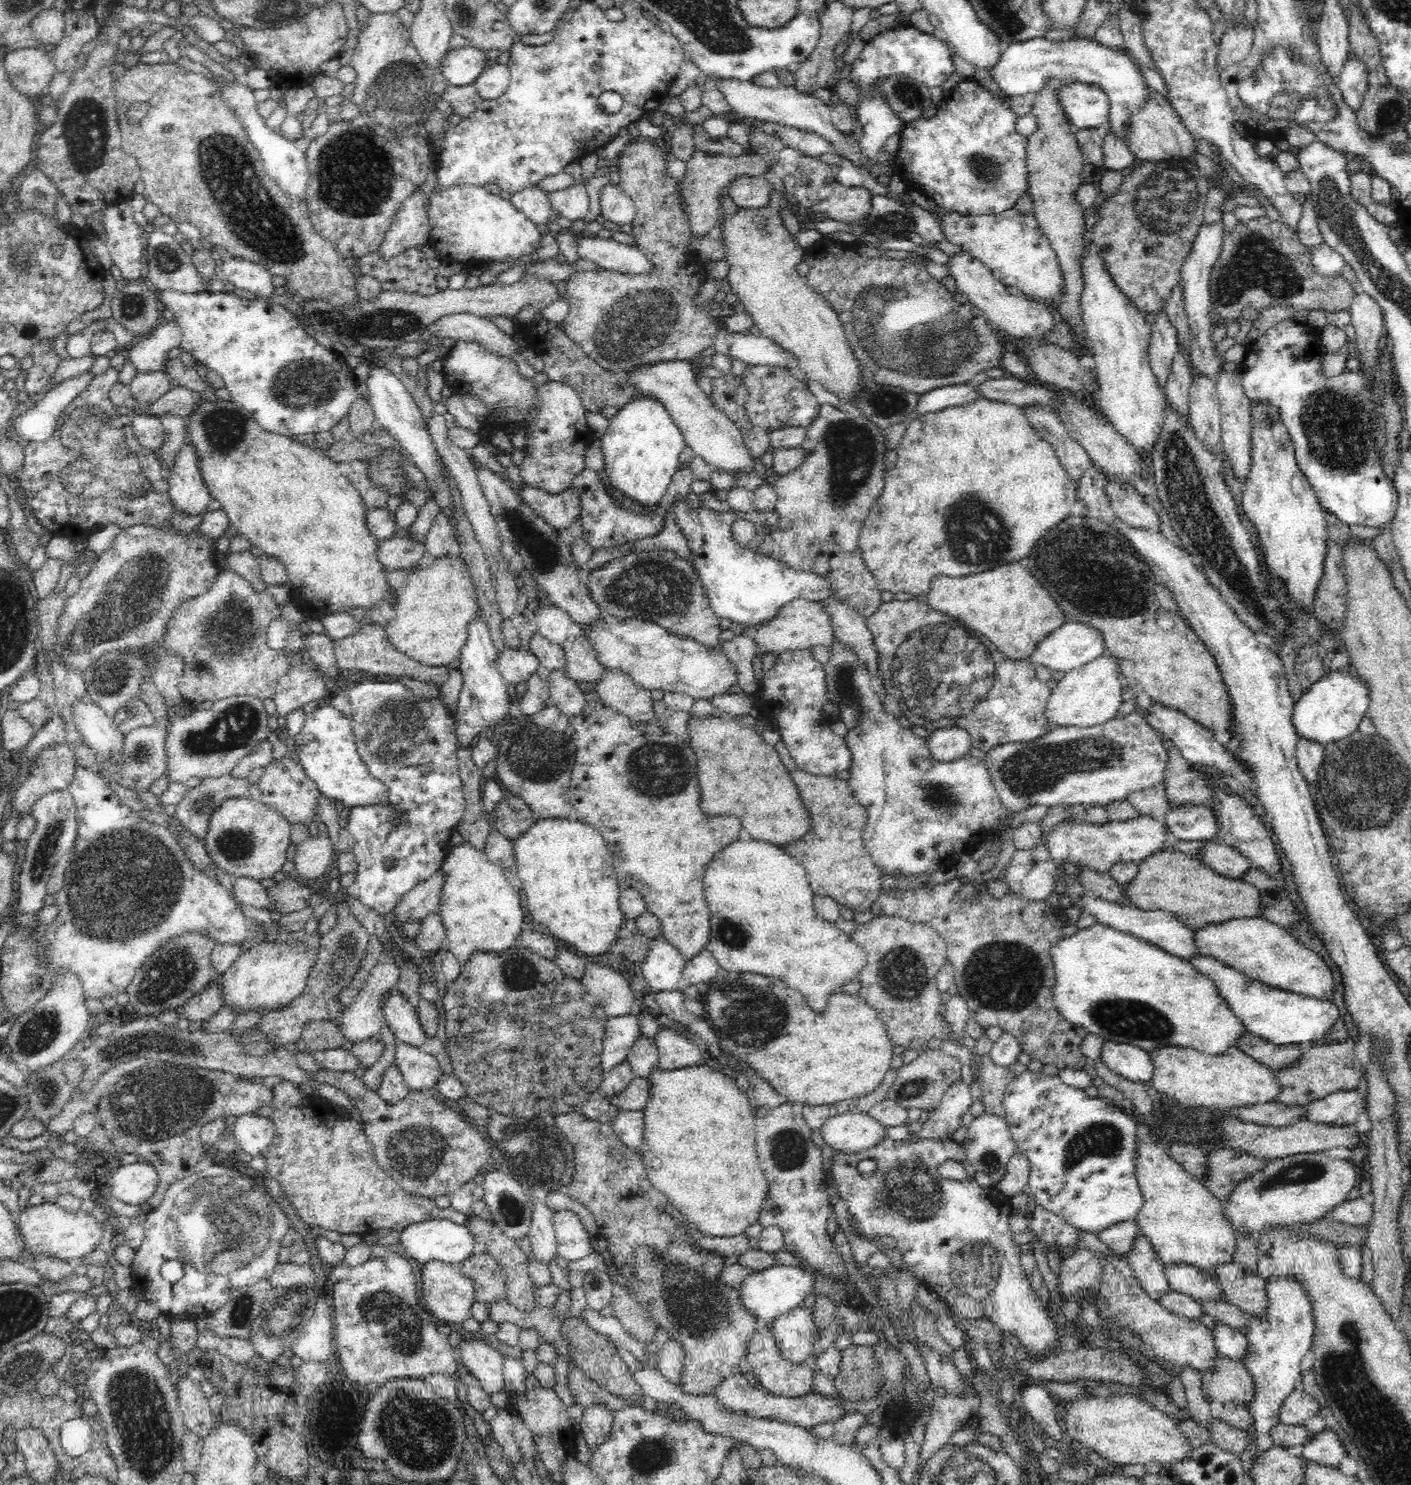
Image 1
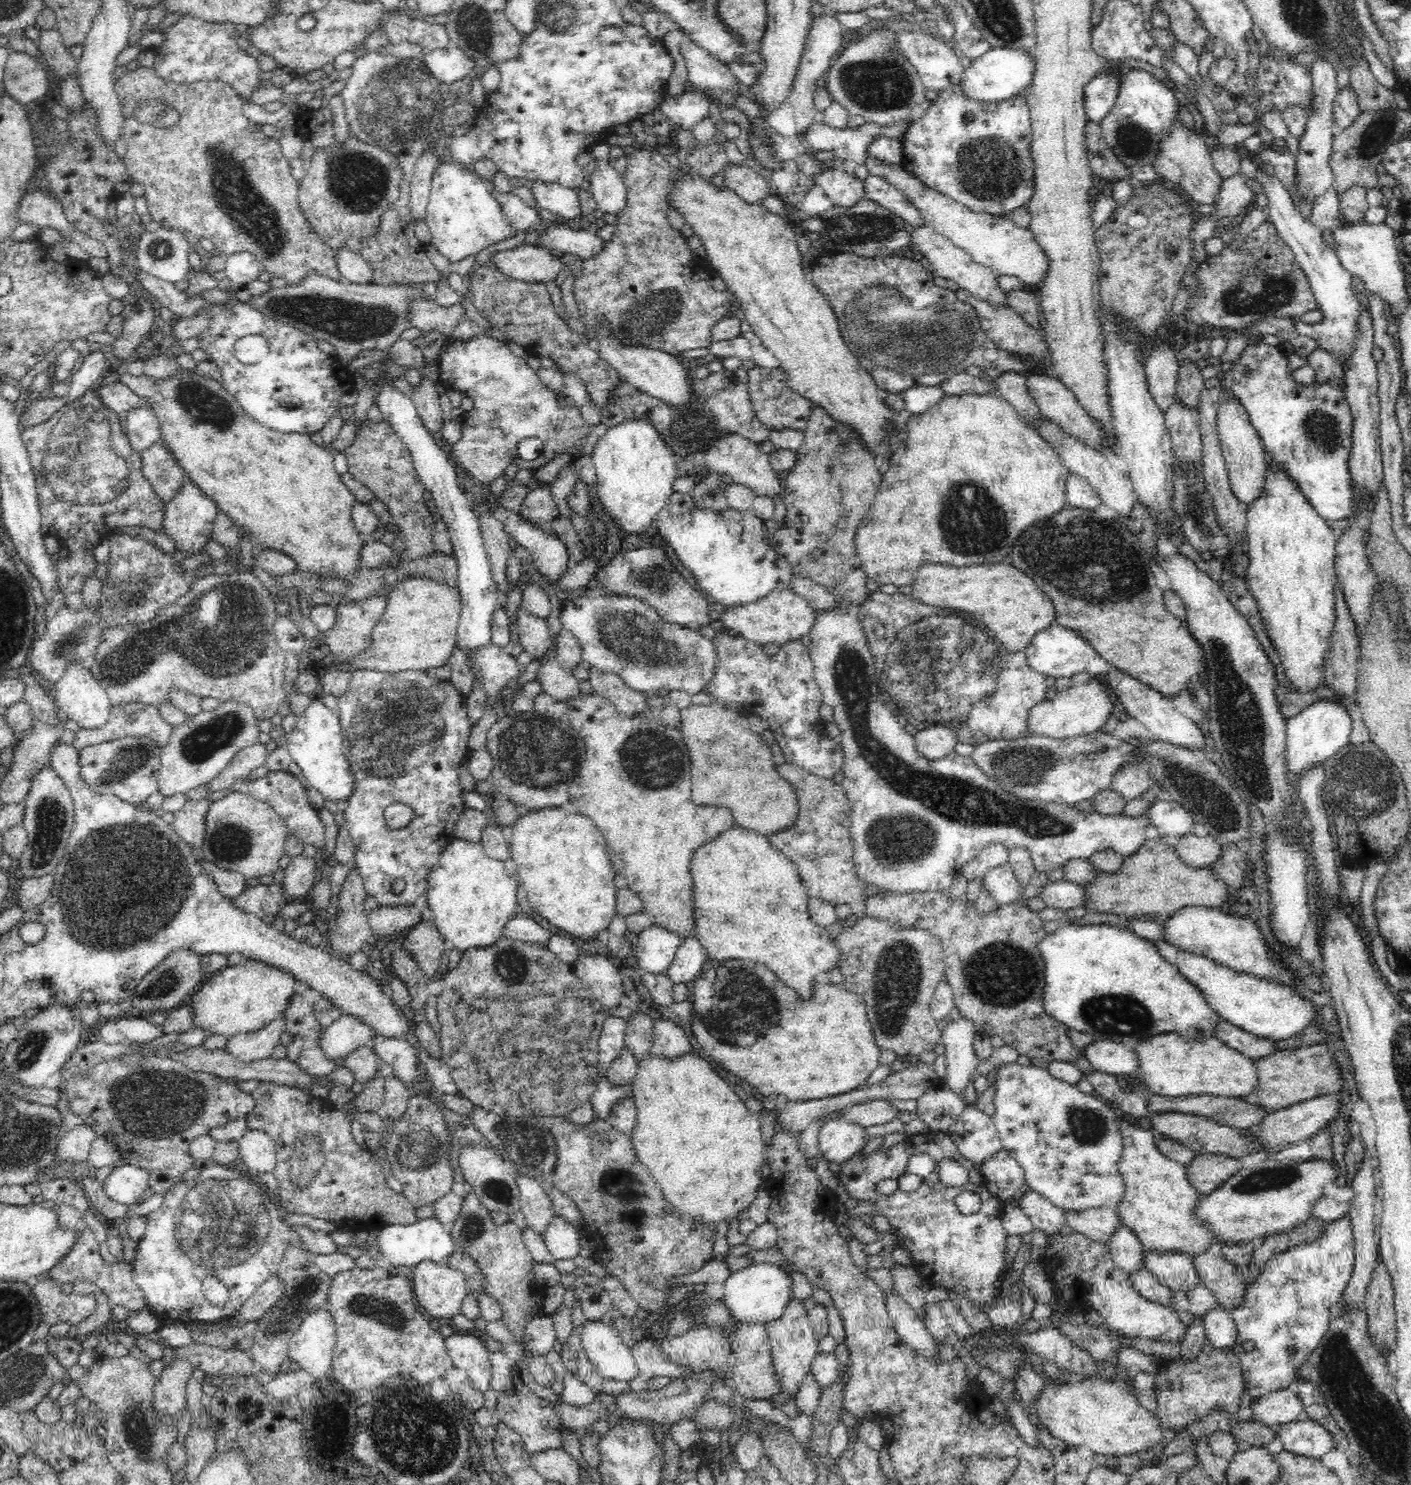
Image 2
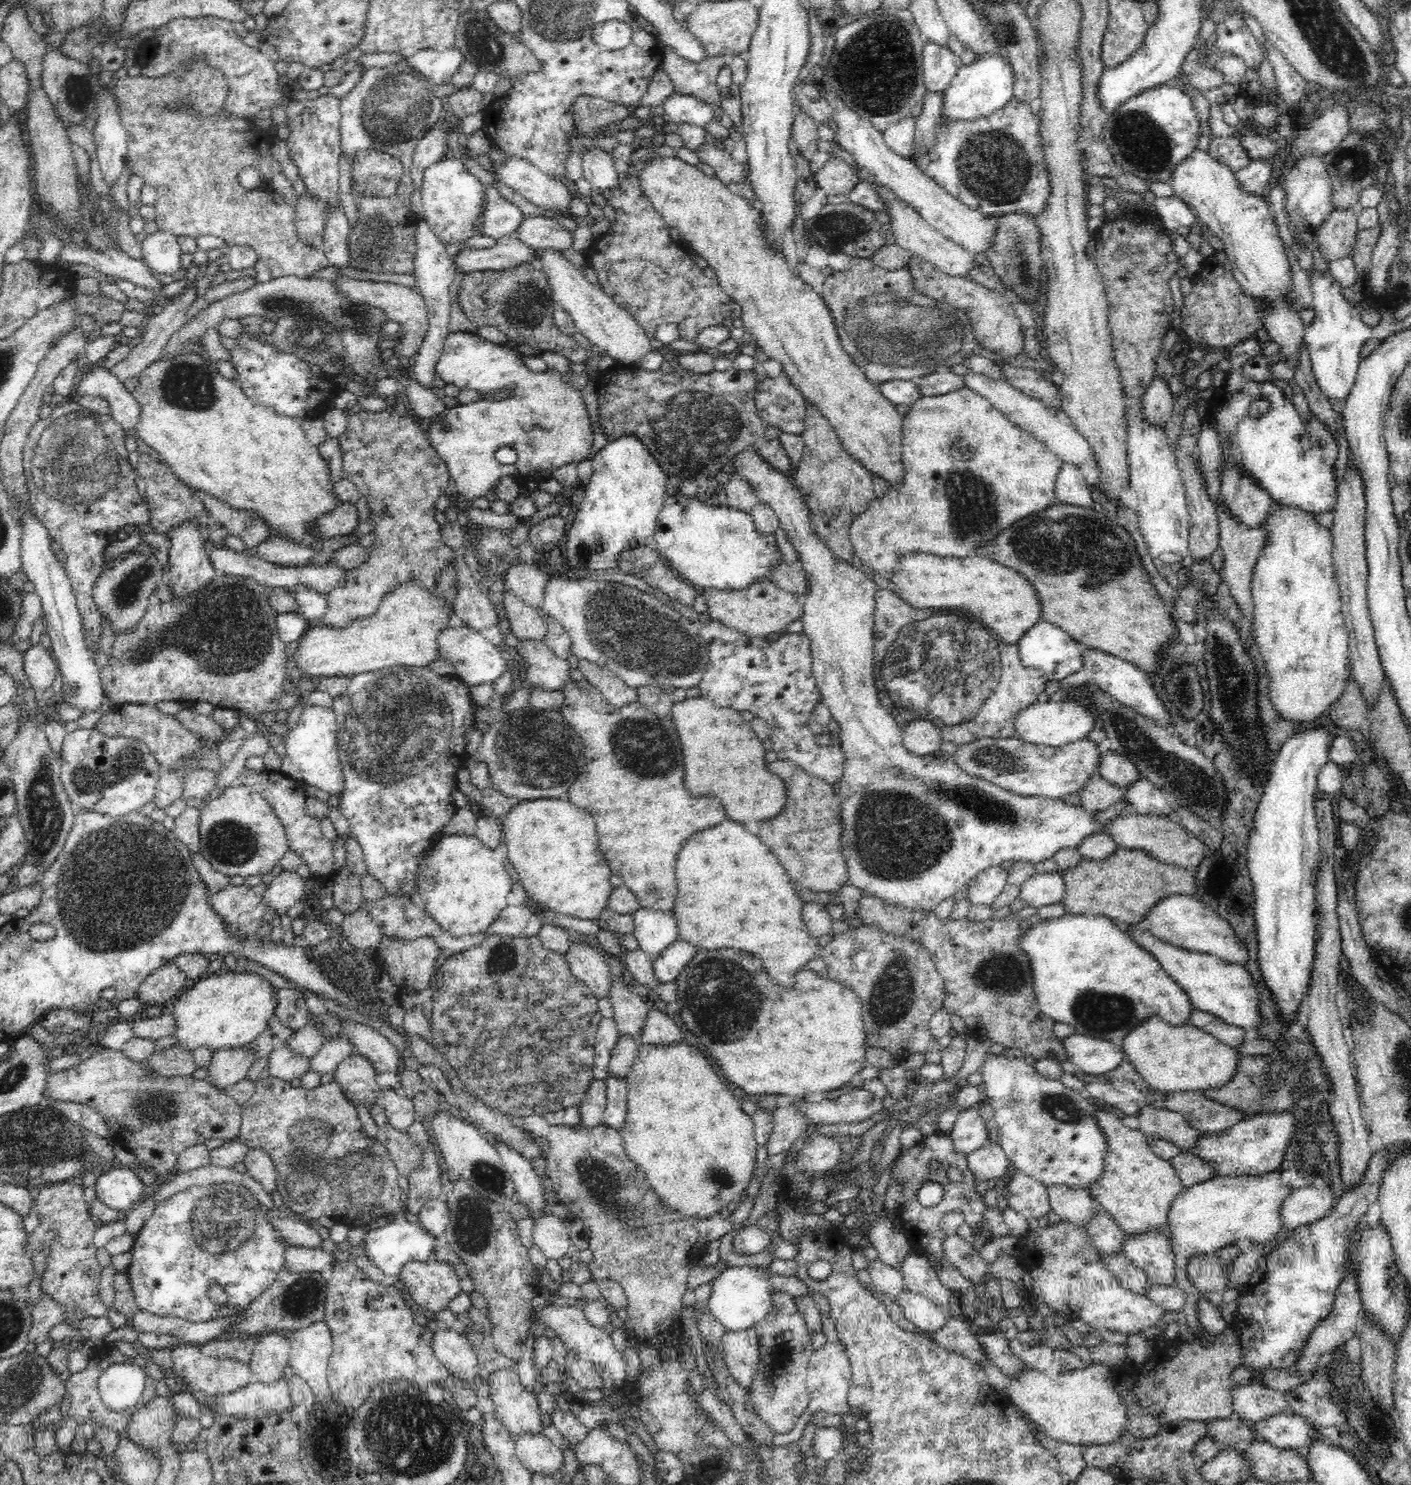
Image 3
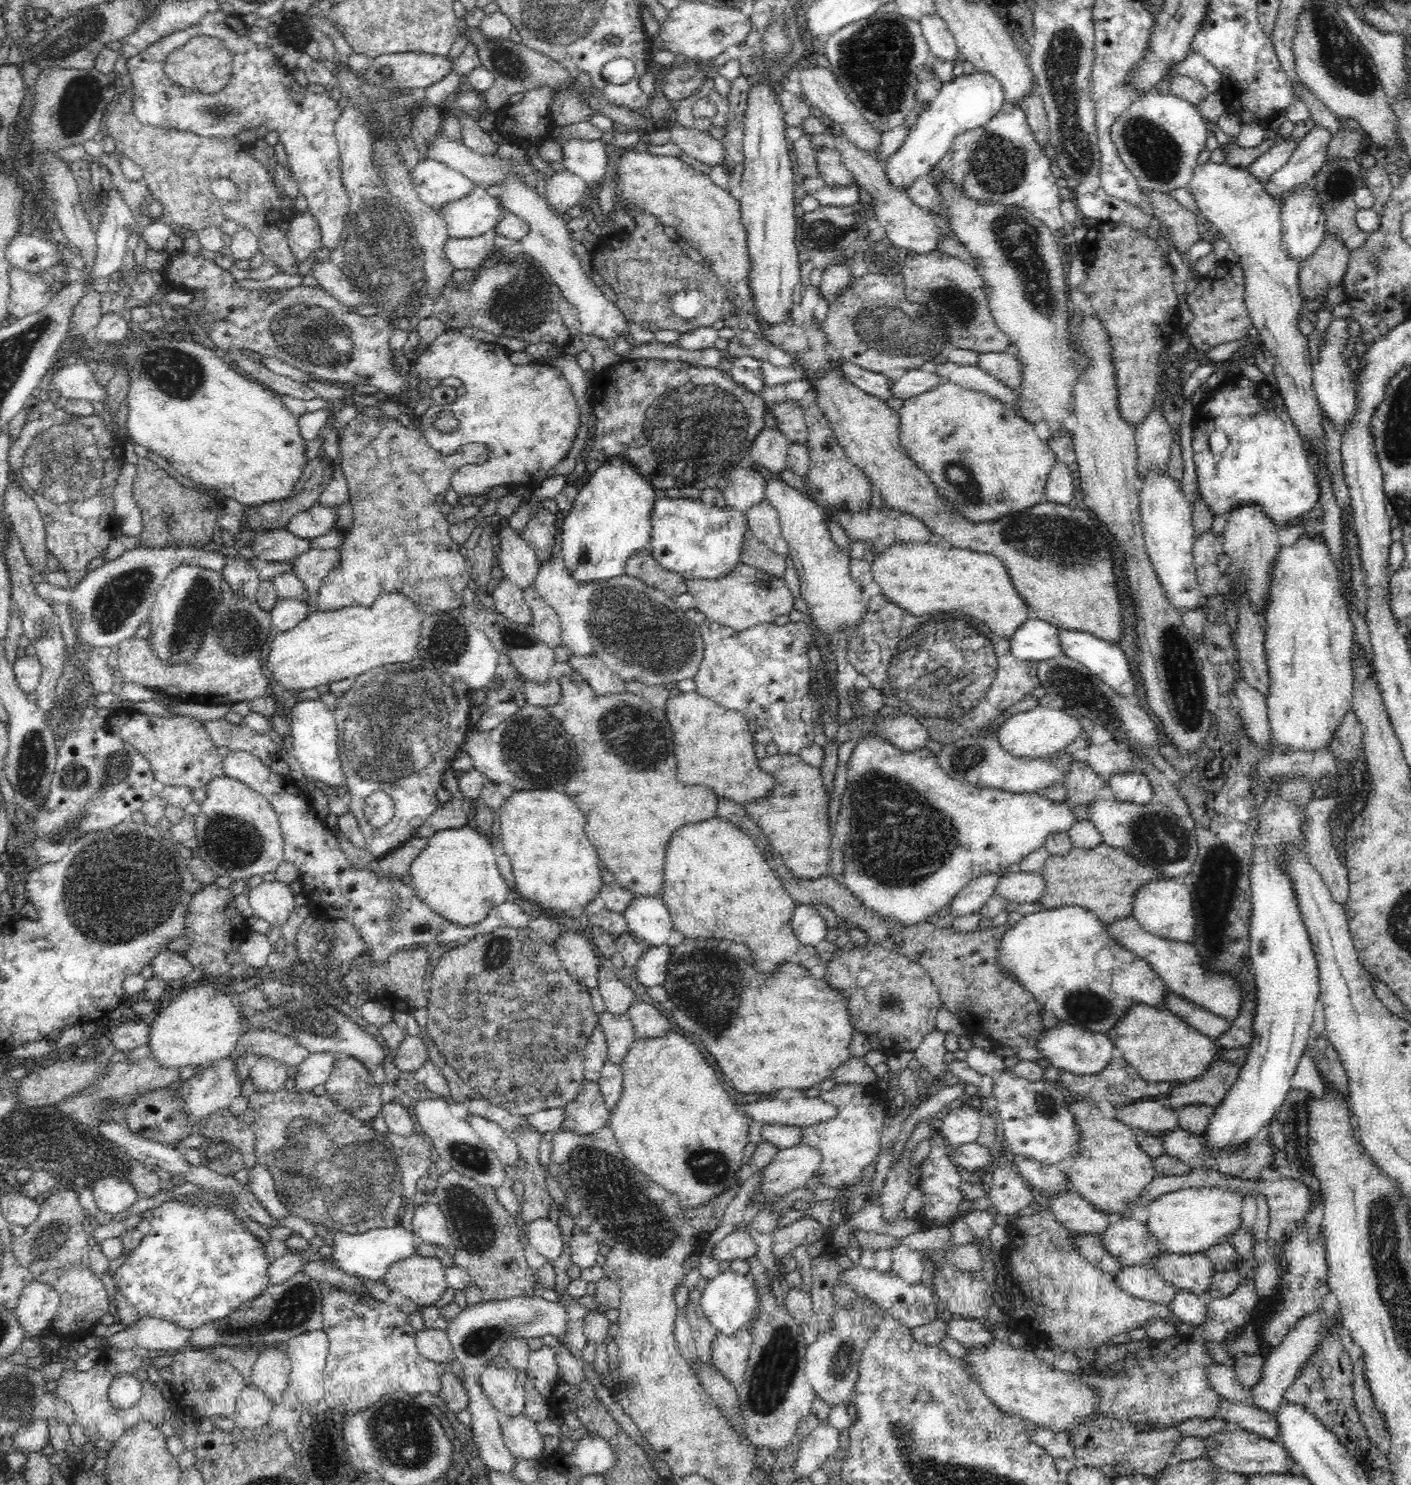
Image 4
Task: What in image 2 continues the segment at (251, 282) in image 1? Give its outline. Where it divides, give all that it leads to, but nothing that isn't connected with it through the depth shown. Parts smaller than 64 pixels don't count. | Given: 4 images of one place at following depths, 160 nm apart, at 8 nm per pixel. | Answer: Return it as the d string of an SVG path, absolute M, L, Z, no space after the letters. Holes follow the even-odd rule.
M242 252L225 256L225 266L223 270L226 277L233 282L234 289L238 289L245 284L258 280L262 266L252 253Z

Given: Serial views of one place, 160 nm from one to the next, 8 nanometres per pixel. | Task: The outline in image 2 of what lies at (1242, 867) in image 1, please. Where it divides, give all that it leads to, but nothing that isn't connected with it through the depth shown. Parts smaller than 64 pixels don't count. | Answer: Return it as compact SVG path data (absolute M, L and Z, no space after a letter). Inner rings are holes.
M1188 833L1184 837L1179 837L1176 851L1188 866L1204 868L1218 864L1222 860L1224 845L1215 835L1208 834L1202 837Z

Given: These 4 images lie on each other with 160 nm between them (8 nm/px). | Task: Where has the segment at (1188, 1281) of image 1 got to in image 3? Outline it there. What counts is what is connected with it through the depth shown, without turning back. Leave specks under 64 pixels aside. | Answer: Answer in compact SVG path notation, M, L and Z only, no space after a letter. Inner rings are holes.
M1128 1234L1123 1240L1122 1252L1136 1268L1147 1274L1150 1284L1176 1284L1175 1256L1170 1239L1164 1234Z

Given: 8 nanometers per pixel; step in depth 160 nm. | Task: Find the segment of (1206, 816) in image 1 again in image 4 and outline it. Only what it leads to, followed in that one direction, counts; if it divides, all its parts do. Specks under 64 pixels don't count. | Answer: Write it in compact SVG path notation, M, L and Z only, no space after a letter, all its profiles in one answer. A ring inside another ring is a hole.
M1132 770L1109 776L1107 786L1120 801L1144 804L1155 798L1148 777Z

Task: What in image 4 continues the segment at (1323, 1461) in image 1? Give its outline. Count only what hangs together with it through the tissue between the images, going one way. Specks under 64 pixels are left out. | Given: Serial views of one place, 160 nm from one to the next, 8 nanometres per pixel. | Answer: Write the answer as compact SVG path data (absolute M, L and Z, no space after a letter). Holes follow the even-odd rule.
M1222 1397L1218 1403L1215 1416L1218 1419L1232 1423L1234 1427L1249 1431L1261 1438L1278 1442L1280 1425L1276 1412L1264 1412L1248 1404L1238 1404Z

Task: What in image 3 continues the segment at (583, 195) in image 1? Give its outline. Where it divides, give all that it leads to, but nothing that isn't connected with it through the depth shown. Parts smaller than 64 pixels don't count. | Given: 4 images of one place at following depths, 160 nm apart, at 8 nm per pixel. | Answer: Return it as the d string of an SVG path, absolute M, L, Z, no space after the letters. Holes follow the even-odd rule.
M507 156L504 162L494 166L493 174L498 182L517 190L532 204L558 210L558 216L569 215L572 193L568 190L568 185L548 176L528 161Z

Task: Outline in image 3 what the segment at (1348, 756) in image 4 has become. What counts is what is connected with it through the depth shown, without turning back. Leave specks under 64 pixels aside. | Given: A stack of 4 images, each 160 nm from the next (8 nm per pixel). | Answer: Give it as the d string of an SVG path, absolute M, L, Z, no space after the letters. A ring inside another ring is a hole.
M1350 674L1342 696L1328 708L1328 722L1335 724L1338 728L1358 730L1360 722L1364 722L1364 710L1362 691Z

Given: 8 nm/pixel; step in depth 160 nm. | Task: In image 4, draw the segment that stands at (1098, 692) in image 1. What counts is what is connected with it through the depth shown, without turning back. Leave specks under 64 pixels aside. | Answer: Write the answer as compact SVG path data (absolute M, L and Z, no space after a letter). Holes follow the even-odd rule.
M1037 705L1004 720L994 737L1003 744L1002 749L1012 756L1045 757L1066 749L1078 736L1083 735L1082 732L1080 724L1061 709L1053 710L1050 705Z

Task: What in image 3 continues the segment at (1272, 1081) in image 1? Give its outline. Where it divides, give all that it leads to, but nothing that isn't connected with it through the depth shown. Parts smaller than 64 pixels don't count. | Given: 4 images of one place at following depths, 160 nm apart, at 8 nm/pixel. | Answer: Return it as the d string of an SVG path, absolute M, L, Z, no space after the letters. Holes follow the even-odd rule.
M1148 1018L1138 1029L1122 1039L1124 1058L1132 1063L1140 1077L1154 1090L1167 1096L1174 1093L1219 1089L1238 1072L1236 1049L1220 1042L1207 1031L1194 1026L1170 1026L1160 1018Z

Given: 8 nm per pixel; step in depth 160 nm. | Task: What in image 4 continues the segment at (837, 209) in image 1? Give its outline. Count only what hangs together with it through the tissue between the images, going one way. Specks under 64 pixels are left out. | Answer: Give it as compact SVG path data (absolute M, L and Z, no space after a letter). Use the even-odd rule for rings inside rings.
M830 144L817 150L819 176L829 187L841 187L855 184L855 178L843 161L842 154Z

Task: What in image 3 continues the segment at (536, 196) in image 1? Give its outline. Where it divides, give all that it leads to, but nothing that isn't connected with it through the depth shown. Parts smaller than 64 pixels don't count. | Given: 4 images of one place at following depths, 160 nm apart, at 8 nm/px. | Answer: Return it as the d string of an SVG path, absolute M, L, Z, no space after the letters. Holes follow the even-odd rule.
M491 184L484 187L484 214L482 214L482 233L480 236L488 236L496 240L501 236L510 234L515 236L515 230L523 221L524 215L513 203L504 199L498 190Z

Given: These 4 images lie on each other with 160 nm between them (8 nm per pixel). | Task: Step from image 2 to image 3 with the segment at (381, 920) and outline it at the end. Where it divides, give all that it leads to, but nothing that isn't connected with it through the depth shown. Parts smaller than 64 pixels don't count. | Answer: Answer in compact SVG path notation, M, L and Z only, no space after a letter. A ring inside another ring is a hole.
M362 908L345 915L339 929L348 944L352 945L353 952L376 949L385 938L381 926L375 924L370 914Z

